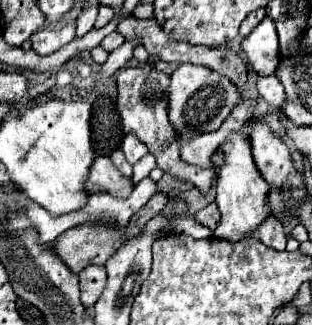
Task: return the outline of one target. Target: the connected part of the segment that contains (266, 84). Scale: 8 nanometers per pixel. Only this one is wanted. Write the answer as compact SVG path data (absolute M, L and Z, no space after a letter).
M275 74L273 76L259 76L257 78L257 92L271 106L277 106L279 110L282 110L285 101L285 90L283 90L283 84L279 82L279 78Z

